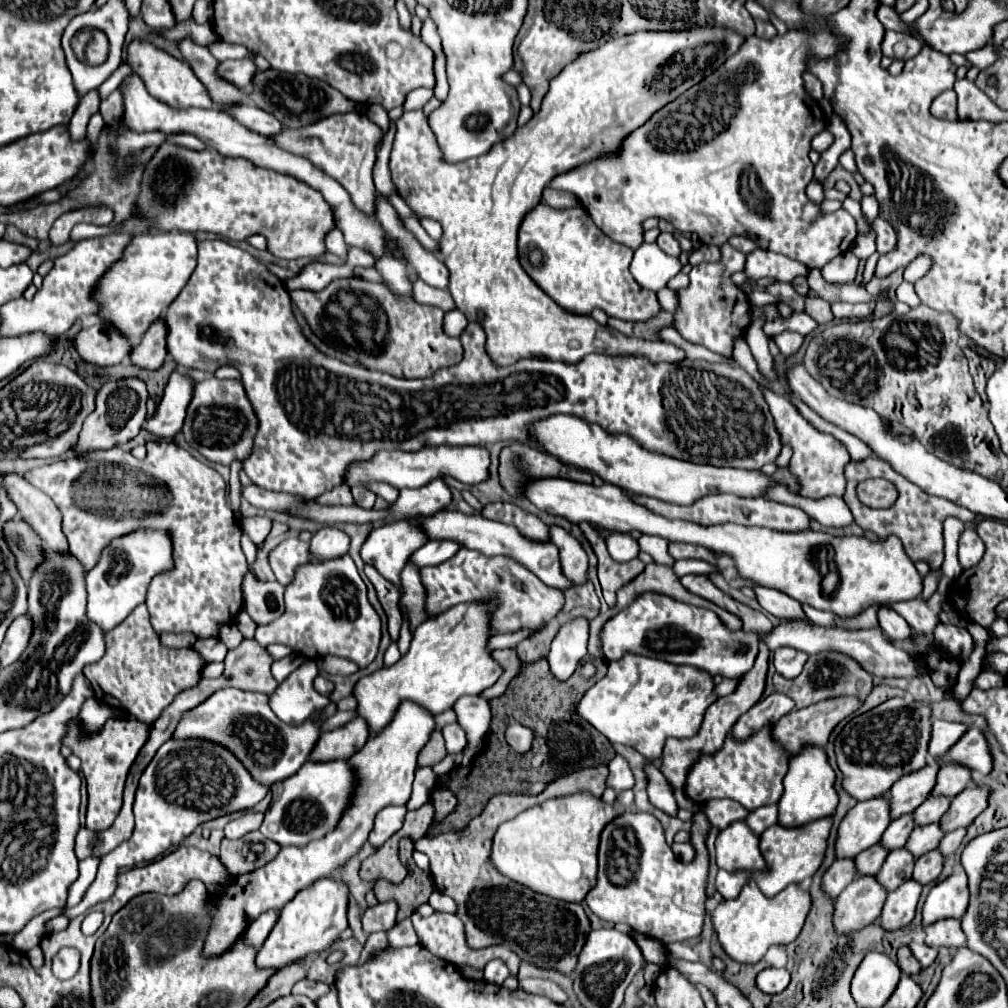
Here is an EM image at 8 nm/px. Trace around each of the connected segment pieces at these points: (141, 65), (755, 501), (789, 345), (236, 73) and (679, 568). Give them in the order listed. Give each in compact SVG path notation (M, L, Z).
M134 40L128 46L128 64L144 80L148 92L156 100L162 100L164 104L168 104L170 108L176 108L176 110L186 110L186 108L212 108L210 96L208 96L204 84L194 76L192 68L186 62L180 62L174 56L166 54L164 50L158 50L152 42Z
M632 494L630 498L636 504L642 504L644 508L650 508L650 512L662 514L664 518L688 520L688 522L702 524L702 526L734 522L734 524L742 524L742 526L762 526L762 528L770 528L770 530L778 530L778 532L800 532L800 530L810 528L810 516L804 510L800 510L796 506L780 504L780 502L774 502L774 500L766 500L762 496L758 496L758 498L740 498L740 496L730 496L730 494L710 494L710 496L702 496L702 500L696 500L692 506L666 504L662 500L654 500L650 496L634 496Z
M784 331L778 336L774 336L774 340L776 340L776 344L784 356L792 356L804 342L804 338L798 336L798 332L792 331Z
M252 58L250 60L240 60L240 62L226 60L218 68L218 72L220 72L222 78L230 80L232 84L236 84L242 90L250 90L250 76L254 76L256 70L258 68L256 68L256 62Z
M699 559L677 560L673 565L673 570L679 578L687 574L709 575L716 571L711 564Z

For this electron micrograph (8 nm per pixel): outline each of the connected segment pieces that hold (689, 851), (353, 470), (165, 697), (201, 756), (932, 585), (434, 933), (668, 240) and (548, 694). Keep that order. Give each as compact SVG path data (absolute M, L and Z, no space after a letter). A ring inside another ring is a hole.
M686 842L686 844L672 844L672 850L674 850L674 854L682 860L682 862L690 862L692 858L694 858L694 848L692 848L692 844L690 842Z
M434 446L434 448L422 448L418 452L392 450L392 452L378 452L366 464L352 464L346 472L346 484L356 486L364 482L386 482L402 490L402 488L422 488L430 484L430 480L450 476L462 484L472 486L488 480L488 468L490 468L490 452L484 446Z
M140 604L122 624L106 632L106 654L100 662L86 666L84 676L90 680L98 702L104 702L110 696L120 702L124 712L138 714L146 724L152 724L162 710L174 702L178 692L184 692L202 680L202 668L206 662L194 648L180 648L180 656L174 654L174 650L162 646L160 636L150 624L146 604ZM114 654L124 660L124 666L114 666Z
M166 740L140 778L134 802L134 834L100 860L96 880L88 888L84 900L74 908L64 908L62 916L72 920L84 914L90 906L108 900L114 894L120 870L152 862L168 848L178 846L194 832L194 828L208 820L254 808L268 790L270 786L254 780L250 772L246 772L244 764L220 744L210 740Z
M930 568L930 572L924 576L924 590L922 590L922 598L930 598L936 588L938 588L938 582L942 578L942 568Z
M434 912L434 914L428 916L428 918L424 918L424 916L420 916L420 914L412 914L410 920L412 920L412 924L414 924L420 945L442 960L452 962L452 964L458 964L458 966L470 966L470 964L472 964L474 968L480 968L480 970L482 970L490 960L500 958L500 960L504 960L504 962L508 964L512 976L518 974L518 964L520 964L520 960L518 960L518 956L516 956L514 952L510 952L506 946L490 946L490 948L482 948L482 950L470 950L468 944L466 944L464 924L462 924L462 920L460 920L458 916L454 916L454 914L444 914L444 912Z
M662 232L658 236L658 246L668 254L668 256L674 256L674 258L680 258L680 244L678 240L674 238L674 234L668 234L668 232Z
M536 660L532 664L524 664L522 674L514 678L514 682L508 686L506 694L492 700L492 726L488 732L490 748L482 756L478 756L468 768L452 770L448 778L442 782L444 788L450 788L458 796L458 808L448 816L442 824L432 826L428 834L448 832L448 830L462 830L472 818L476 818L488 800L494 794L538 794L542 792L554 778L566 776L572 770L588 768L596 764L608 764L616 752L606 740L606 736L598 734L592 724L582 720L576 712L576 706L580 698L586 694L586 690L596 682L586 680L580 674L580 668L568 678L558 680L550 672L548 660ZM520 722L534 730L534 744L530 752L526 754L514 754L510 746L504 742L504 730L508 724Z

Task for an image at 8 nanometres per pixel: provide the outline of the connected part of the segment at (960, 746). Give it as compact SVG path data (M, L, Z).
M970 728L958 740L958 744L954 744L954 748L946 756L942 756L942 762L958 762L984 776L992 772L994 766L994 760L990 758L988 740L980 728Z

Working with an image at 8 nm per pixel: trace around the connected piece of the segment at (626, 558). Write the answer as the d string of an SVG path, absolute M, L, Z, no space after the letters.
M610 532L606 536L606 544L608 544L608 552L616 562L630 562L640 554L640 546L638 542L624 532Z

